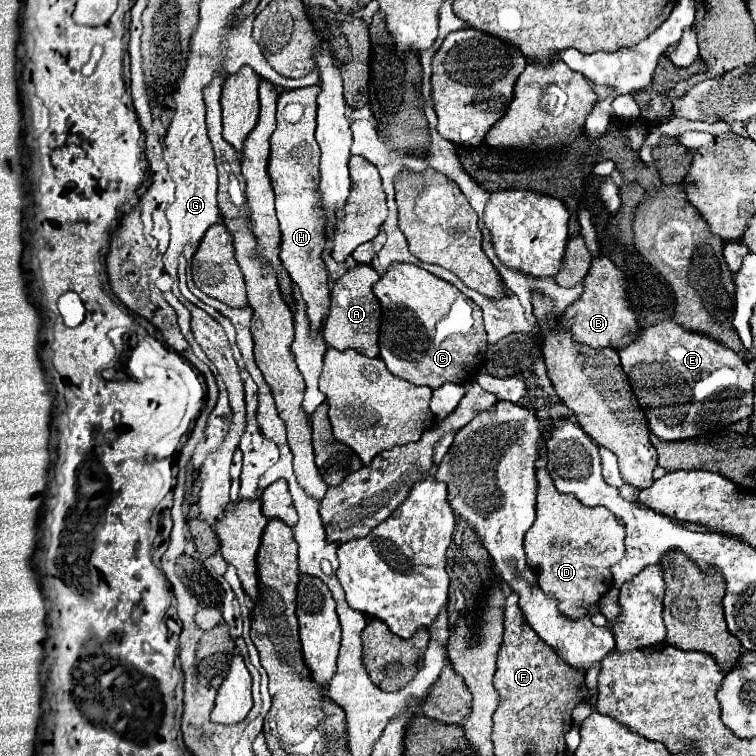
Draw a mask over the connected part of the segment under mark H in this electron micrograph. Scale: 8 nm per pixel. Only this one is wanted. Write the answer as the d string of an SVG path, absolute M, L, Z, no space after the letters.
M319 86L285 90L277 100L277 128L271 136L269 176L275 188L275 208L281 230L281 262L295 286L299 286L305 302L311 328L321 326L329 310L327 270L321 260L325 246L321 210L317 208L317 180L319 180L319 148L315 140L315 112Z

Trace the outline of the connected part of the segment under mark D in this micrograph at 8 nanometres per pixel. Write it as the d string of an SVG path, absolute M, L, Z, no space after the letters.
M547 468L537 470L537 518L525 534L525 556L537 574L539 588L557 598L559 610L569 618L583 618L589 606L613 586L611 566L623 558L625 528L603 506L589 508L571 494L557 492Z

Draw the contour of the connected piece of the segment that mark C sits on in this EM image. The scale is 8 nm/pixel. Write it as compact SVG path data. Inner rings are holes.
M395 264L391 266L381 280L373 286L375 296L381 302L381 330L379 330L379 350L381 360L387 364L387 370L411 384L417 386L429 386L439 388L445 382L457 382L457 384L469 384L469 380L475 378L479 368L485 362L485 348L487 348L487 336L483 328L483 316L481 308L469 300L465 294L461 294L453 284L429 274L427 270L421 270L413 264ZM447 318L447 330L439 328L437 324Z

